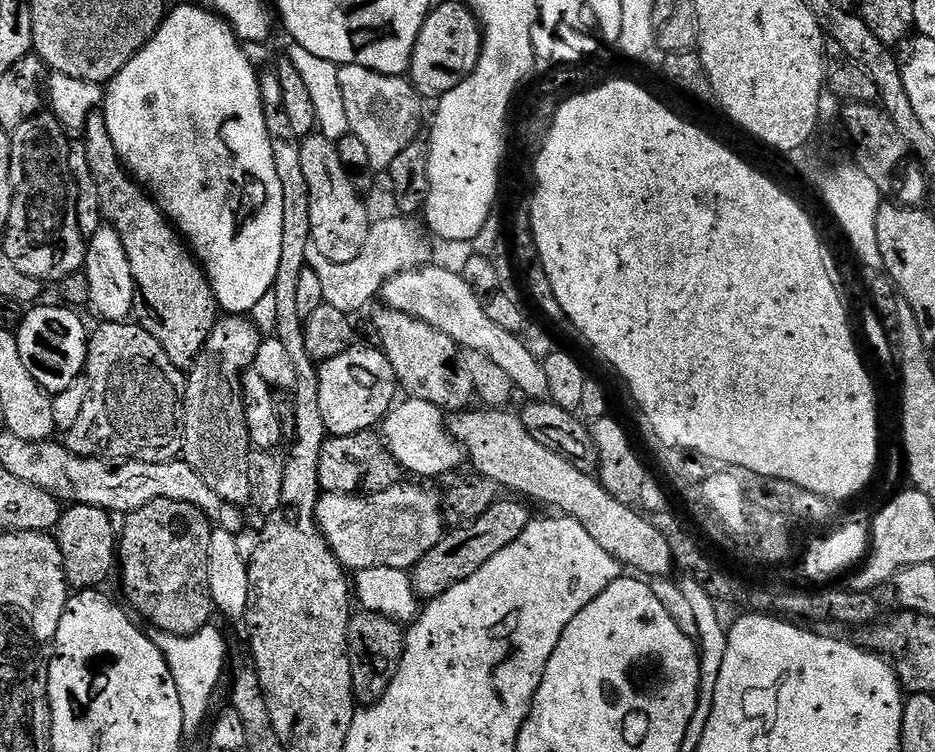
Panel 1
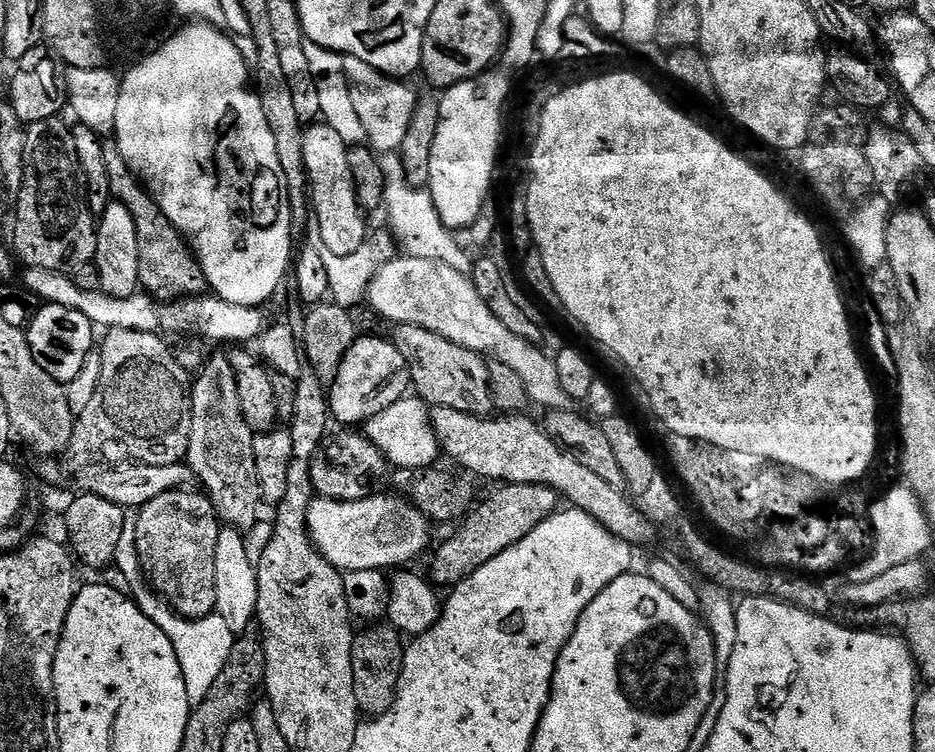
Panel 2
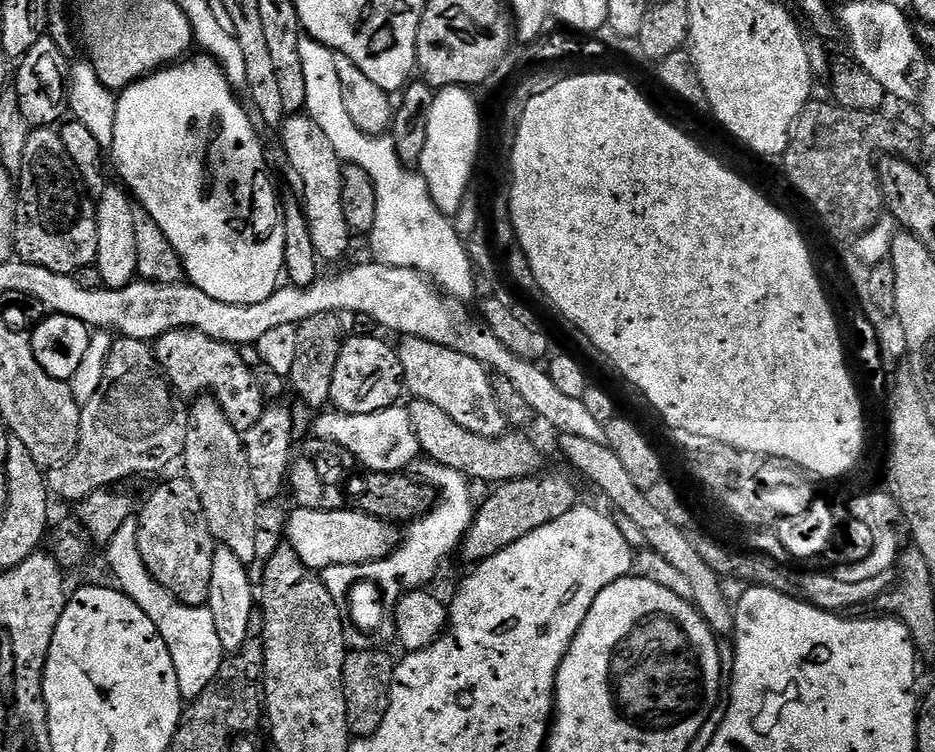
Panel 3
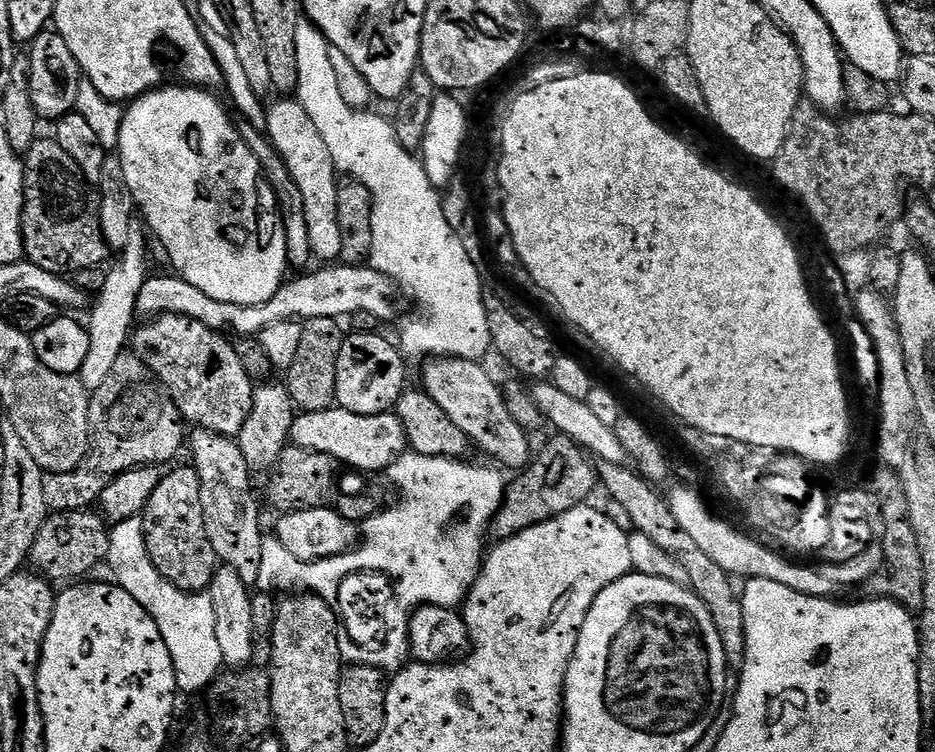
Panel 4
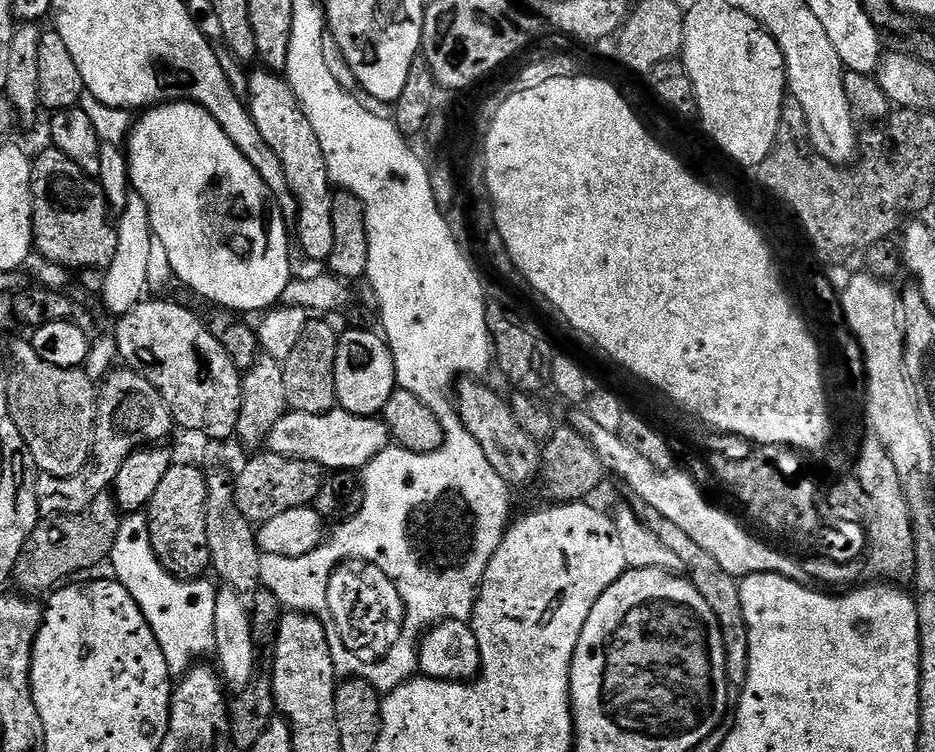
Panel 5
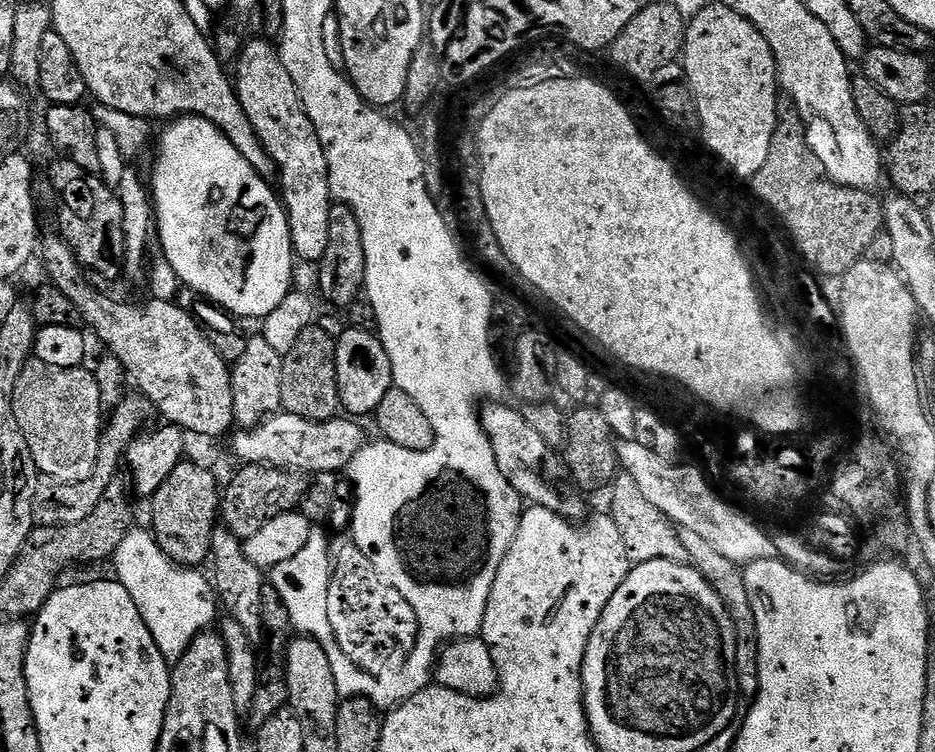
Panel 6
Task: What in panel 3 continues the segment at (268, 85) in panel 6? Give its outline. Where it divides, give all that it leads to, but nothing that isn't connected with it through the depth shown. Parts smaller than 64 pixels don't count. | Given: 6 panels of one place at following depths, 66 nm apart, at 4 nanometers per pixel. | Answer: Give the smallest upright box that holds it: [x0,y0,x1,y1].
[278,114,350,261]

